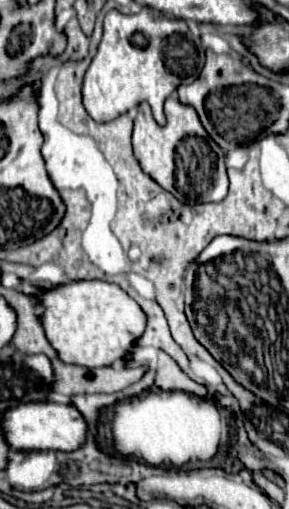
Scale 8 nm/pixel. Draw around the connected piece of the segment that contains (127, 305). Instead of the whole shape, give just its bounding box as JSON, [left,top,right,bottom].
[35,279,147,367]

